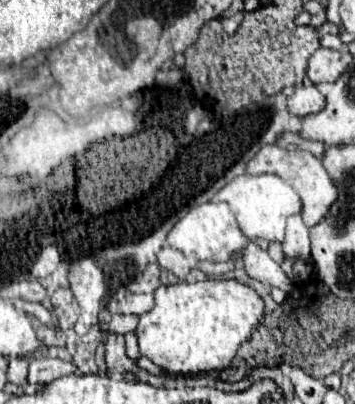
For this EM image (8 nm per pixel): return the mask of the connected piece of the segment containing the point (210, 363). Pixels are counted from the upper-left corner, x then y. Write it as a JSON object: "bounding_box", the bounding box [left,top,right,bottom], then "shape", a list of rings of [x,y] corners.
{"bounding_box":[133,279,265,375],"shape":[[[205,279],[205,281],[179,281],[173,285],[161,285],[155,291],[155,305],[151,311],[139,315],[139,325],[133,331],[137,335],[139,351],[151,359],[157,367],[169,375],[197,375],[205,371],[229,369],[241,343],[249,341],[257,325],[263,323],[265,301],[249,285],[235,279]]]}

